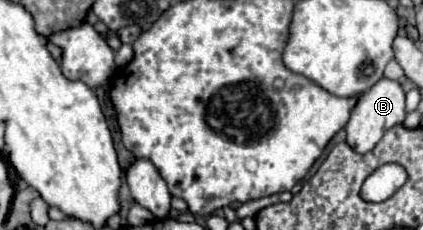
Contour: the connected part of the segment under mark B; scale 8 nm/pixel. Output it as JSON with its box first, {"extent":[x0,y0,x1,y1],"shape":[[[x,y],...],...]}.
{"extent":[345,77,405,153],"shape":[[[383,77],[369,91],[365,91],[361,95],[361,99],[357,101],[357,105],[351,113],[351,119],[345,127],[347,143],[357,153],[369,153],[379,143],[379,139],[385,135],[385,131],[395,125],[401,125],[403,119],[405,119],[405,93],[397,81]]]}

